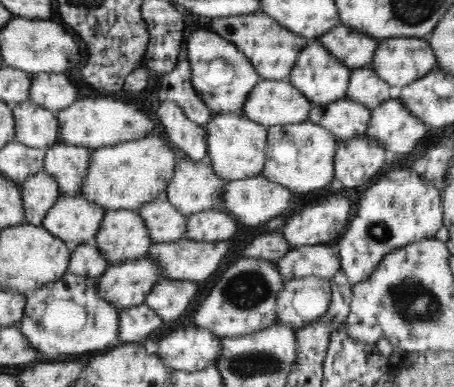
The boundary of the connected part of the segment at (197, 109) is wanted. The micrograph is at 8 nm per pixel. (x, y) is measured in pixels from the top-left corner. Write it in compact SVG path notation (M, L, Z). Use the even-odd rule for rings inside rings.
M180 58L177 65L163 77L159 99L161 102L175 102L191 121L200 126L205 127L214 116L191 85L191 68L186 59Z

